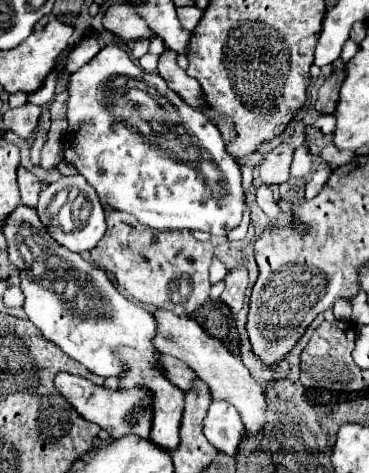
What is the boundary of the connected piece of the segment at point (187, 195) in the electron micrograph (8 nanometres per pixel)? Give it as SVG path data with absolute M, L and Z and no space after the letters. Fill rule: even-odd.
M104 46L100 54L96 54L86 66L82 66L76 74L70 76L68 92L70 92L68 136L64 144L64 158L68 164L74 164L78 172L88 180L88 184L98 192L102 204L128 212L136 216L144 226L156 230L186 228L186 230L204 230L214 236L226 236L232 228L236 228L242 222L242 212L244 212L242 184L240 184L242 176L240 176L240 168L236 166L236 160L230 158L224 150L224 140L220 136L220 130L214 124L210 124L202 112L194 110L176 92L172 92L158 74L144 72L140 66L136 66L130 60L130 56L122 48ZM120 76L144 80L148 86L156 88L160 96L172 102L180 114L180 126L184 126L186 130L186 140L150 140L144 134L140 134L138 126L132 124L130 120L122 120L122 118L118 120L110 94L116 92L116 78Z

